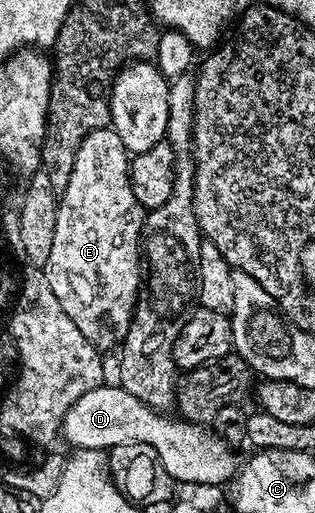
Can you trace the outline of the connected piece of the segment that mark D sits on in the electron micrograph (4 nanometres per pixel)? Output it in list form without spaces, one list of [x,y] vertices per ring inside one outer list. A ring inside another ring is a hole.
[[[101,386],[82,394],[64,415],[62,440],[69,444],[69,449],[107,450],[123,444],[145,444],[156,451],[162,466],[166,466],[166,474],[170,474],[173,481],[227,485],[235,477],[238,471],[238,459],[232,453],[235,451],[211,427],[192,424],[189,420],[146,406],[125,388],[108,387]]]

